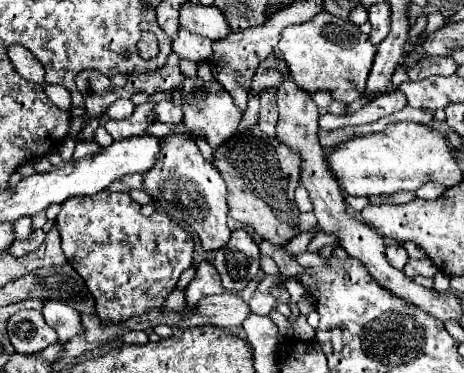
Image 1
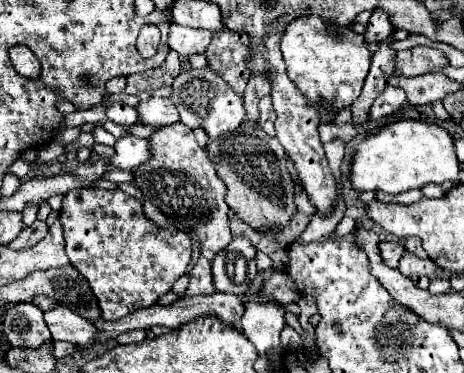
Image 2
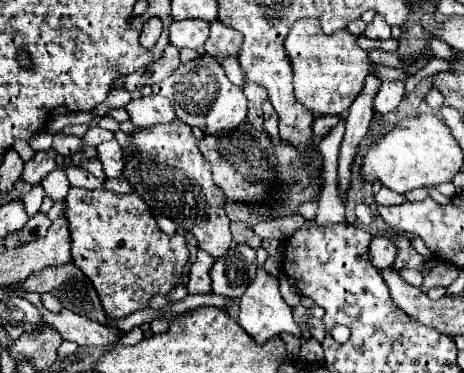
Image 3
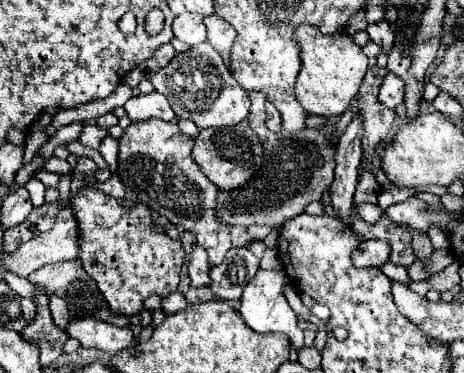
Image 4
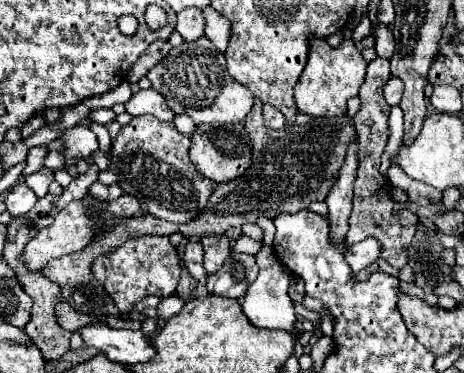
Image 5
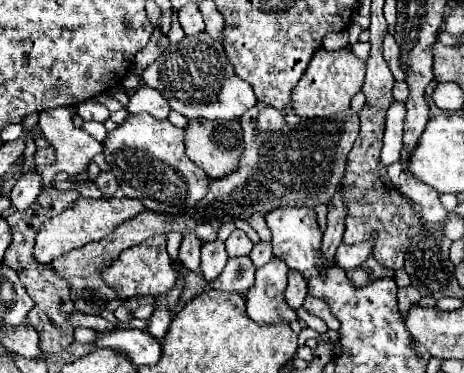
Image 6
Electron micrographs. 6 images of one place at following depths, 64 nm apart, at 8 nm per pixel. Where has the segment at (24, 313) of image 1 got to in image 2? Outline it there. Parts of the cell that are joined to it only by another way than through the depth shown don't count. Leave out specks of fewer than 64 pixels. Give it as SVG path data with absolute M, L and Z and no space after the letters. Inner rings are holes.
M12 304L4 316L4 336L14 348L40 348L50 342L50 330L44 324L42 310L34 304Z

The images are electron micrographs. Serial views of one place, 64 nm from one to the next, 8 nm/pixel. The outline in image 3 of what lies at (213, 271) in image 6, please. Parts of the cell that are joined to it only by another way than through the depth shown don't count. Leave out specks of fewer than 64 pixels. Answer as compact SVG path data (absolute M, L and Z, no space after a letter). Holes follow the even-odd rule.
M176 118L170 124L140 128L130 138L140 144L140 160L130 160L124 166L124 178L134 192L138 192L152 210L162 212L166 218L174 220L174 216L180 216L182 228L196 236L200 250L208 252L212 258L224 256L232 242L228 230L230 218L224 212L224 192L214 184L212 166L198 150L192 128Z

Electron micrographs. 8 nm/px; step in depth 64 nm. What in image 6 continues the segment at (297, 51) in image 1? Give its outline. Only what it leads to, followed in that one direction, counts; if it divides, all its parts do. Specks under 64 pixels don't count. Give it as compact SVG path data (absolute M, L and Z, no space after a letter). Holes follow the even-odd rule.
M320 46L314 52L304 76L292 90L292 110L302 118L336 116L348 110L352 96L358 94L364 84L364 72L366 72L366 62L354 56L350 48L328 52Z

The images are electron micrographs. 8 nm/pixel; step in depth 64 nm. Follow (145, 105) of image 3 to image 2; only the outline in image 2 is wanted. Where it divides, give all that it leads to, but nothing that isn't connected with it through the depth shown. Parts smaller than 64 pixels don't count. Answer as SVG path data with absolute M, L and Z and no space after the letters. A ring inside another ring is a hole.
M152 96L150 100L140 102L136 110L142 116L144 124L152 124L152 126L170 126L178 120L178 110L168 98Z

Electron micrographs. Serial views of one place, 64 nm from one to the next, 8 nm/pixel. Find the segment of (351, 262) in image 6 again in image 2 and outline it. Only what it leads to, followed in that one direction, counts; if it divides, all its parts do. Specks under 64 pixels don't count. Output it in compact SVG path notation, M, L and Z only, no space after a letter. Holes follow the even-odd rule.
M380 242L380 252L390 268L398 268L398 262L404 254L404 246L400 246L398 242Z

